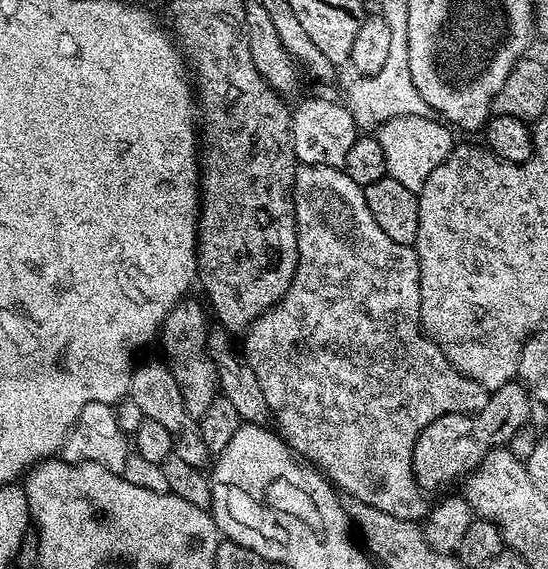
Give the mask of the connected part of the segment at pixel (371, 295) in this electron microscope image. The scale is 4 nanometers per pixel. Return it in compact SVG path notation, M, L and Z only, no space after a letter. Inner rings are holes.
M301 164L297 170L297 182L295 185L295 199L297 202L297 273L291 282L291 286L285 292L285 297L279 301L274 308L262 314L254 324L249 325L247 331L244 333L243 339L243 355L245 361L251 366L251 370L255 370L255 378L259 378L259 387L263 390L263 398L267 398L267 406L269 407L272 419L277 420L276 427L279 429L279 435L302 461L308 462L310 465L316 466L342 493L350 492L354 497L354 501L370 504L375 506L375 510L387 510L387 514L395 514L395 518L400 520L412 520L414 522L421 522L426 519L427 505L423 495L423 489L417 484L417 480L413 472L413 451L415 450L417 439L419 439L421 431L425 427L431 426L436 419L443 415L451 415L453 412L461 413L477 413L485 407L489 400L490 389L484 388L479 382L468 380L466 376L461 375L461 371L455 366L451 366L451 362L443 354L443 350L439 350L439 346L424 332L421 331L421 287L419 286L419 262L417 261L417 253L408 244L400 244L399 242L391 242L391 238L387 238L387 234L383 234L383 230L379 230L379 222L375 222L375 218L371 218L371 210L367 210L367 198L365 197L365 190L360 188L355 182L351 182L351 178L347 178L347 174L340 168L328 168L327 166L315 166L314 164ZM345 224L359 224L359 232L363 232L363 236L367 234L367 240L343 240L347 238L347 232L343 234Z

